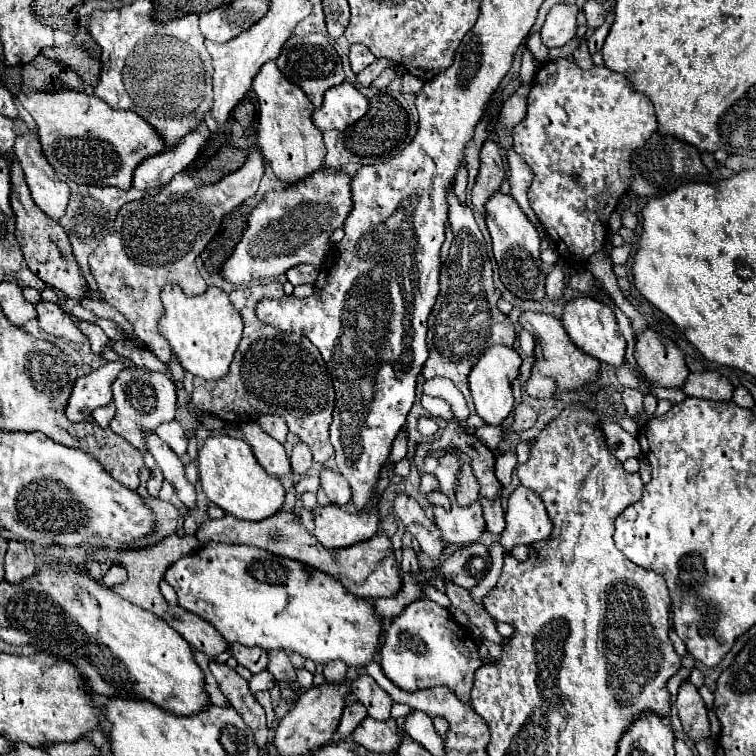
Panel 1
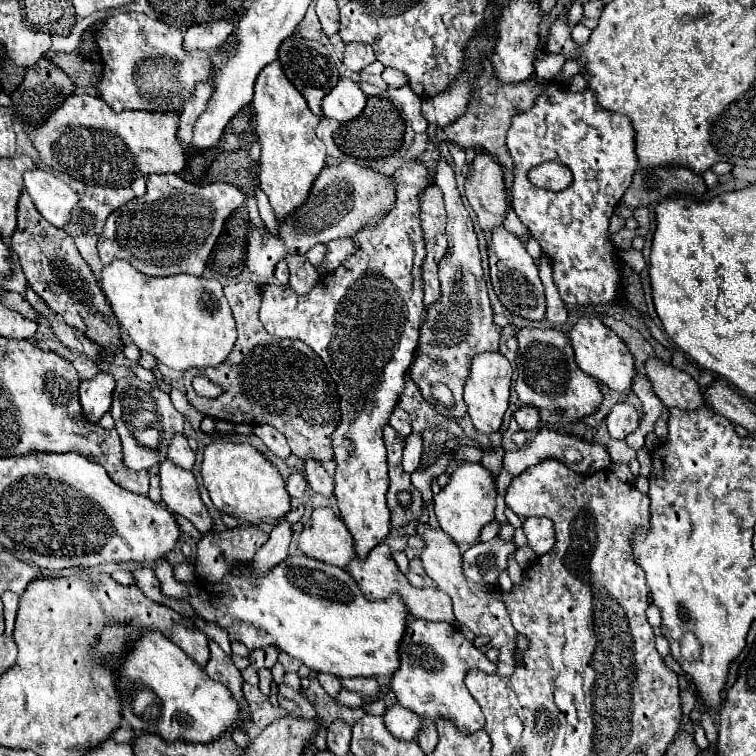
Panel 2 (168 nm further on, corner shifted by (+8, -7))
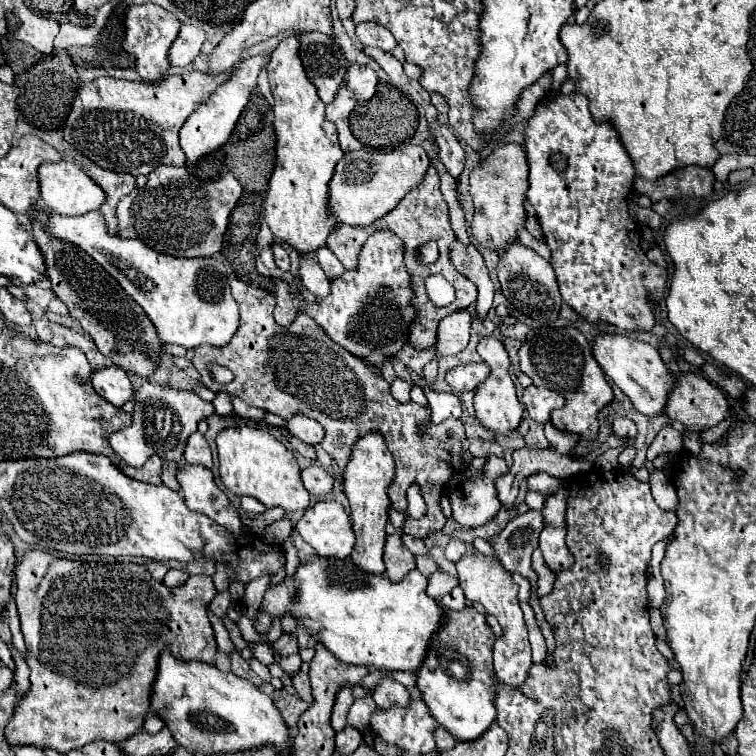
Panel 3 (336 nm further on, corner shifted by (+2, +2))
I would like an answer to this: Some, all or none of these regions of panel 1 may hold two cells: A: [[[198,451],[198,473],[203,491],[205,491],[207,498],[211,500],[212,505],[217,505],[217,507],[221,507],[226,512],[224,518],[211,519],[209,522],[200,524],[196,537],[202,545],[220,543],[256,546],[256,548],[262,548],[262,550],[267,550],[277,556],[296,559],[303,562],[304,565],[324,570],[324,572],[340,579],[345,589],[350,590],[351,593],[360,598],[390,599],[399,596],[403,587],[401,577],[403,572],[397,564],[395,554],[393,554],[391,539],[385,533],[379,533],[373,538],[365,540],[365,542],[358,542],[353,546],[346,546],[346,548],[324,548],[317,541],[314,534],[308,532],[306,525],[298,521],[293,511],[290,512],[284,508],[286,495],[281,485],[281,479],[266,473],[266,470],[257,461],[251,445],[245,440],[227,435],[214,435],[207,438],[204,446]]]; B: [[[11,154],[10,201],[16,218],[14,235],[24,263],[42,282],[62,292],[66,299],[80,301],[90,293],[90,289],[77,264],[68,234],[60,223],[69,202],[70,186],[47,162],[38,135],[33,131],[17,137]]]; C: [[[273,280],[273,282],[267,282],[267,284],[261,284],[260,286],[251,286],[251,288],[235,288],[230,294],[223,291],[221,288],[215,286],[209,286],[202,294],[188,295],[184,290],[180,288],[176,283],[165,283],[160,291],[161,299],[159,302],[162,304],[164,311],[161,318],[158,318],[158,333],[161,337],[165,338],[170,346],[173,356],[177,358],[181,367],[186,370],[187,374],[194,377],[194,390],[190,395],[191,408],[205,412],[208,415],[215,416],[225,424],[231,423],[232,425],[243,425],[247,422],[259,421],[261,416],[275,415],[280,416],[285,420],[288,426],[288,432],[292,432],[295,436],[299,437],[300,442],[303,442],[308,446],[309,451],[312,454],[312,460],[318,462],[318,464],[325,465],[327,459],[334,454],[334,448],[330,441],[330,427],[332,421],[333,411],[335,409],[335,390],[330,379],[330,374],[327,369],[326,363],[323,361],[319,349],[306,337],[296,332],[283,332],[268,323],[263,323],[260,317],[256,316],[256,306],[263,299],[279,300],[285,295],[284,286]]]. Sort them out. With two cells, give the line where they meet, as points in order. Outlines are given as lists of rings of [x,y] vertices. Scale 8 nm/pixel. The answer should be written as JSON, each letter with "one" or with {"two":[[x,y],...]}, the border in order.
{"A":{"two":[[283,508],[268,517],[256,521],[236,517],[229,513],[226,514]]},"B":{"two":[[13,158],[18,161],[23,171],[32,199],[50,217],[59,221]]},"C":{"two":[[228,294],[230,302],[243,322],[241,337],[228,371],[215,379],[194,377]]}}

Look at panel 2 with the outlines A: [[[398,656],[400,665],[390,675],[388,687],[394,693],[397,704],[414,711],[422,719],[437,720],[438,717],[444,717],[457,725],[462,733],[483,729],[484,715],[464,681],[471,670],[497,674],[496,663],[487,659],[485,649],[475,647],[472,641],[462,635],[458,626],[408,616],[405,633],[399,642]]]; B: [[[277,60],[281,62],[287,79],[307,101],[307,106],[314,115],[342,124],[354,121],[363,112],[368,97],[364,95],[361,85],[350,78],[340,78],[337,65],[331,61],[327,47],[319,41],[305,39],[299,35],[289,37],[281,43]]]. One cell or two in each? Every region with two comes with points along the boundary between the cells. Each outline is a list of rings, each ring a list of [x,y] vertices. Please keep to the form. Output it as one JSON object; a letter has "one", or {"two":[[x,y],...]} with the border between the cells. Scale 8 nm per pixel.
{"A":"one","B":{"two":[[340,78],[320,102],[322,115]]}}

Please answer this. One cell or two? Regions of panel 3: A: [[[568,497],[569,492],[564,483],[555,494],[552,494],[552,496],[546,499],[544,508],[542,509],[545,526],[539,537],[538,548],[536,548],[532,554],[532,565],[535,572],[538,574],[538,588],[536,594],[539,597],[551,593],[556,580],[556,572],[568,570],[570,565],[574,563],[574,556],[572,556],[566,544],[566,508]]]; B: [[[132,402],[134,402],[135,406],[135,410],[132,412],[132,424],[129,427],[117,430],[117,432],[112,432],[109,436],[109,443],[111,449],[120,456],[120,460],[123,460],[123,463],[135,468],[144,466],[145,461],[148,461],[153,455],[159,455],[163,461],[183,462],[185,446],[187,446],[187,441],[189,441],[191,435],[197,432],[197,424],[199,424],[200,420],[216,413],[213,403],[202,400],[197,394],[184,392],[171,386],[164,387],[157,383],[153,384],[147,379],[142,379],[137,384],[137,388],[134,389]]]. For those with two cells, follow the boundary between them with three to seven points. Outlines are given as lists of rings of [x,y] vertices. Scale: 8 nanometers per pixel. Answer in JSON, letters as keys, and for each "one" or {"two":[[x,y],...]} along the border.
{"A":{"two":[[538,547],[544,563],[554,573]]},"B":"one"}

